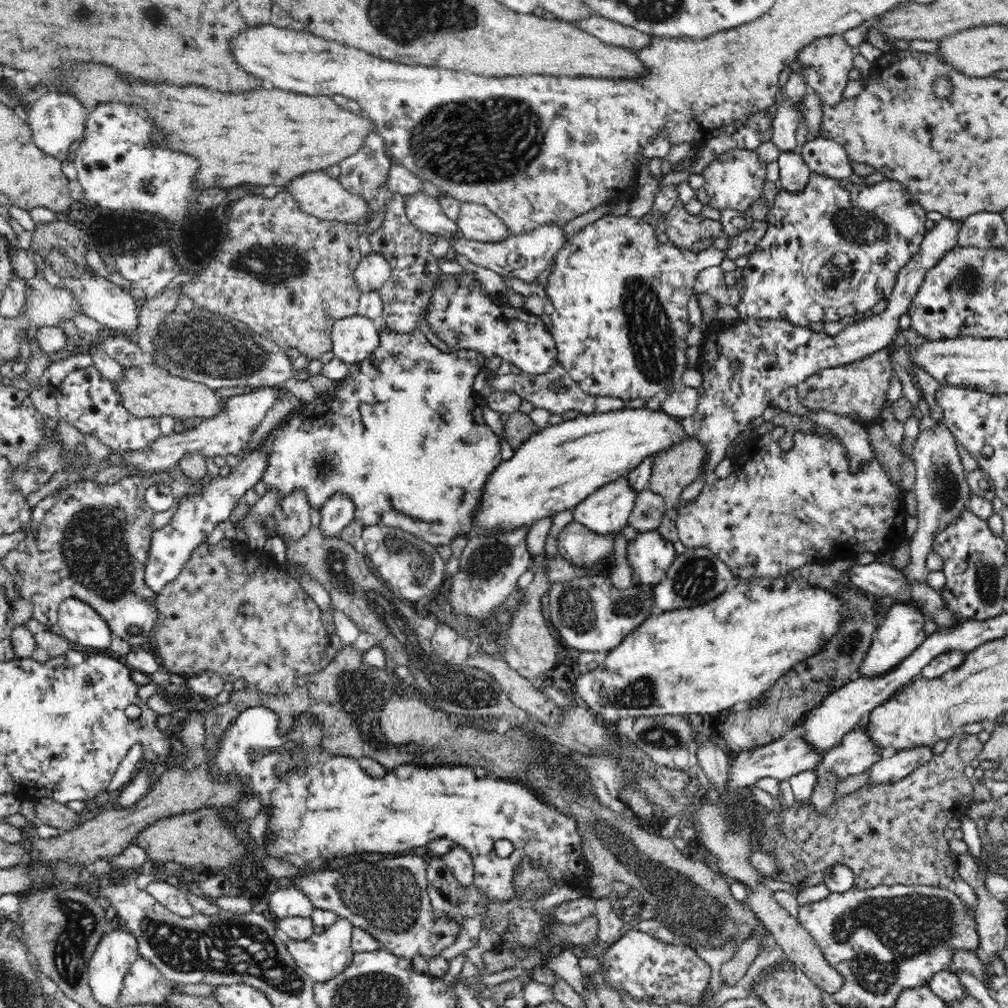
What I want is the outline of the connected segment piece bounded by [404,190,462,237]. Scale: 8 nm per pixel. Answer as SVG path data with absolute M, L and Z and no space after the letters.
M423 190L404 195L404 211L412 224L422 232L442 236L461 236L458 225L446 216L439 200Z

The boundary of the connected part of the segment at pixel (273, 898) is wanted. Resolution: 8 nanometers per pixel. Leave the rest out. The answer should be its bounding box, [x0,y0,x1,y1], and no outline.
[265,883,315,921]

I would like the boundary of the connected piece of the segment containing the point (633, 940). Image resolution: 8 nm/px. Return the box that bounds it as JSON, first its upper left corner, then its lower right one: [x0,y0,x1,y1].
[592,927,710,1006]

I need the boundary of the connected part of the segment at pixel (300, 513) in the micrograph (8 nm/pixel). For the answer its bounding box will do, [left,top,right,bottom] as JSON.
[273,488,311,540]

